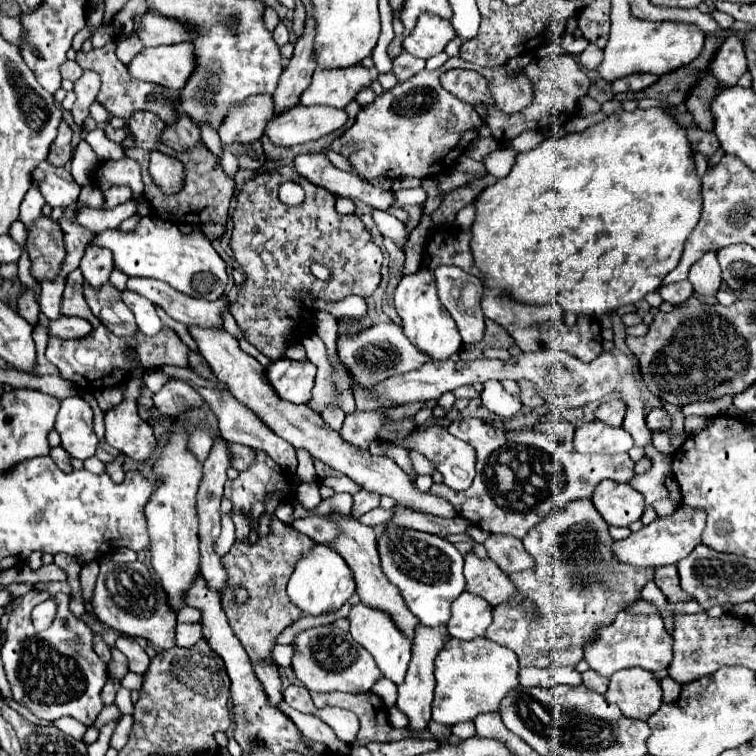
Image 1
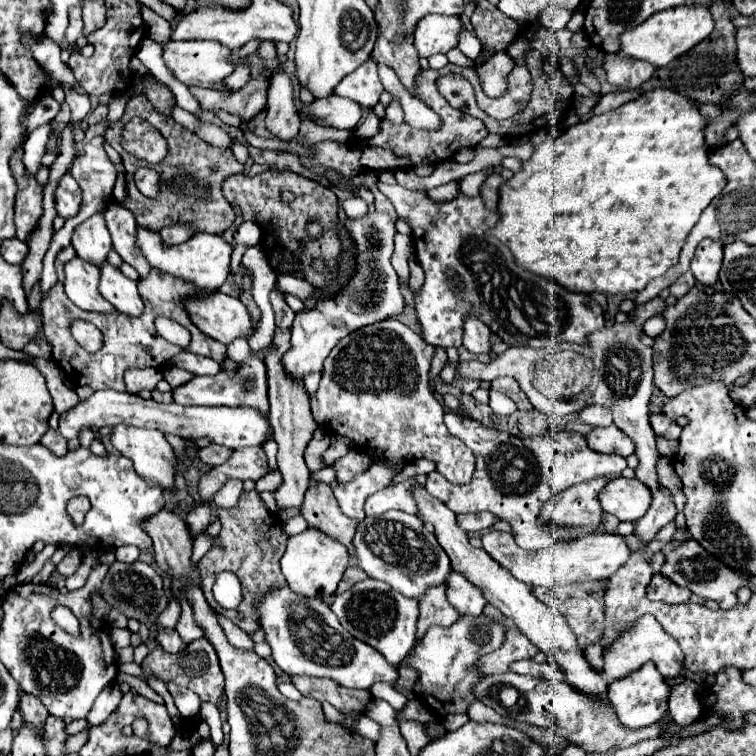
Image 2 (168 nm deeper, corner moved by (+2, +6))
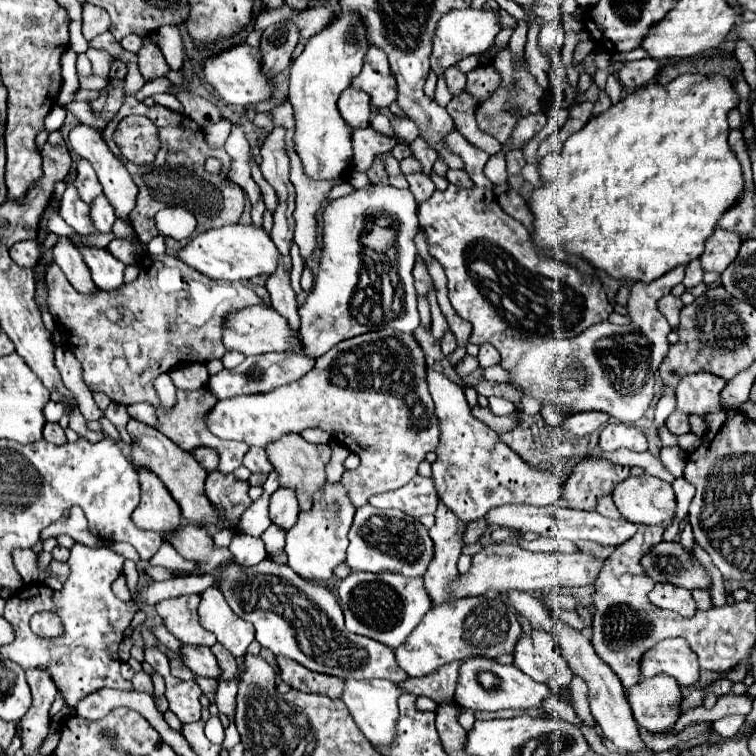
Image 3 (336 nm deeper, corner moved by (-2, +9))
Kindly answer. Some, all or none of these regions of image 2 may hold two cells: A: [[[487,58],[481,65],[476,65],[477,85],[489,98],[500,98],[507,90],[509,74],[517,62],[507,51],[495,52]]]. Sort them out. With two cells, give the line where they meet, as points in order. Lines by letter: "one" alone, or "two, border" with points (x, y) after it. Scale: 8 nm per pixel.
A: one

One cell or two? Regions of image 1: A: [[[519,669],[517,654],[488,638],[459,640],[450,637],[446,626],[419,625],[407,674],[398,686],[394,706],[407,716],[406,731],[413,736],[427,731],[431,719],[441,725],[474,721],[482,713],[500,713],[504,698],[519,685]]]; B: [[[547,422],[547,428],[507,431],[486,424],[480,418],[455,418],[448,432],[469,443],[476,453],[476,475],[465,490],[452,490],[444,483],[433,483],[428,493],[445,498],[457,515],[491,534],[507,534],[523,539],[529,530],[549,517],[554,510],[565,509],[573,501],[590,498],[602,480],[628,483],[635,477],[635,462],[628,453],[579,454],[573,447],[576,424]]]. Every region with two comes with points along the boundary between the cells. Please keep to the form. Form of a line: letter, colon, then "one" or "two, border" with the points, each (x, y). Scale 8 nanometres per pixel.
A: two, border (450, 637), (444, 642), (434, 658), (433, 680), (435, 682), (431, 702), (432, 718)
B: one

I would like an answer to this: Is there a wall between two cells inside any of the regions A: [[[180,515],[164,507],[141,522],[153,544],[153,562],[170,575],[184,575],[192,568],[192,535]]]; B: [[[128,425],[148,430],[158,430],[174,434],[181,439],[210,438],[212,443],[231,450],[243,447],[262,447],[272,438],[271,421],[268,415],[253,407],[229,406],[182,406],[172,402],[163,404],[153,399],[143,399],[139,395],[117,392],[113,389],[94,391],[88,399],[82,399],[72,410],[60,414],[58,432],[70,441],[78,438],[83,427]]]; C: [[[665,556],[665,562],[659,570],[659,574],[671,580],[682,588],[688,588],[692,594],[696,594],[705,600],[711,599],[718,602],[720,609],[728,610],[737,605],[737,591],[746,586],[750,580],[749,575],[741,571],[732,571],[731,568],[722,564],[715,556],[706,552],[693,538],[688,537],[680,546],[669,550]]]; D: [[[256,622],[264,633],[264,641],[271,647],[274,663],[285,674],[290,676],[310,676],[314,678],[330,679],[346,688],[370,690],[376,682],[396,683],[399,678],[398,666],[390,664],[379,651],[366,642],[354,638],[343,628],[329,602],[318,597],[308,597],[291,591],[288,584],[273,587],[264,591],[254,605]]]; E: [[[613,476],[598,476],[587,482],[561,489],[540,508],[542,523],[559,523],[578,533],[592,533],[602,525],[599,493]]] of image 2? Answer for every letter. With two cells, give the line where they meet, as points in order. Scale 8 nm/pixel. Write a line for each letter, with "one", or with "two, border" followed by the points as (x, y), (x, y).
A: one
B: one
C: one
D: one
E: one

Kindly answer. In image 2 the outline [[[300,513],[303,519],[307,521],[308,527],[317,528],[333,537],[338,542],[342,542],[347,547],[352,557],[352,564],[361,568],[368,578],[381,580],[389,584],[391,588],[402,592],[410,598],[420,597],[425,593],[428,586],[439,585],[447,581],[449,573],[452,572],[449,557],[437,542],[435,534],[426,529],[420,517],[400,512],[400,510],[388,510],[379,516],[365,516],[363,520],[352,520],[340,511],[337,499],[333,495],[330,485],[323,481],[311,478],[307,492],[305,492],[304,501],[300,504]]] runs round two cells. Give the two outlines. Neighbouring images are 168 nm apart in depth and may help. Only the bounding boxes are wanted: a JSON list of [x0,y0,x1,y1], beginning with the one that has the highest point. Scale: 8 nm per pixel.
[[300,478,358,557],[351,510,452,599]]

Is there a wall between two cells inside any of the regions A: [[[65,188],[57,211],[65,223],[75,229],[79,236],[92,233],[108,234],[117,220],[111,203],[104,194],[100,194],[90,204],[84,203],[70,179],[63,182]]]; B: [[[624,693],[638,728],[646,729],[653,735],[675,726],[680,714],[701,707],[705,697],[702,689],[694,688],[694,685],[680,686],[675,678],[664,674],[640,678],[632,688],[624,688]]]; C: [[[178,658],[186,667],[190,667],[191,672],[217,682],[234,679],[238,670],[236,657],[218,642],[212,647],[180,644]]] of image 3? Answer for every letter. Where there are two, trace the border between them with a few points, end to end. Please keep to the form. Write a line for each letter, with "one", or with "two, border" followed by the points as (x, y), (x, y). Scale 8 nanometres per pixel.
A: two, border (90, 204), (90, 222), (96, 231)
B: two, border (680, 686), (682, 697), (678, 706), (680, 713)
C: two, border (210, 647), (209, 649), (221, 669), (217, 679)

